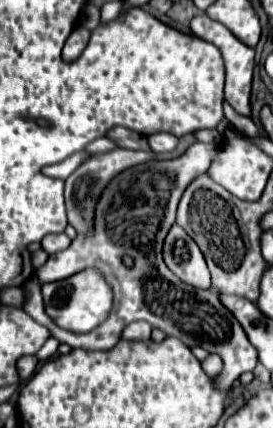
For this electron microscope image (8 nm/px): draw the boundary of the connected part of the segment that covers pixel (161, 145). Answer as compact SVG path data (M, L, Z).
M153 133L147 137L147 141L155 153L163 153L163 151L173 151L177 147L179 139L173 137L171 133Z

